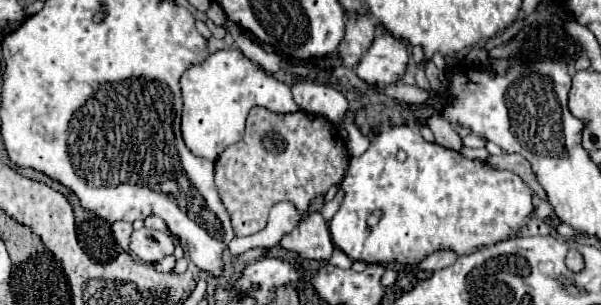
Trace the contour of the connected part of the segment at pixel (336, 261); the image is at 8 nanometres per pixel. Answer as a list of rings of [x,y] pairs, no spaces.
[[[335,247],[335,249],[333,249],[333,255],[331,255],[331,259],[329,259],[329,263],[331,263],[331,265],[337,265],[337,267],[341,267],[341,269],[349,269],[353,261],[351,261],[341,249]]]

